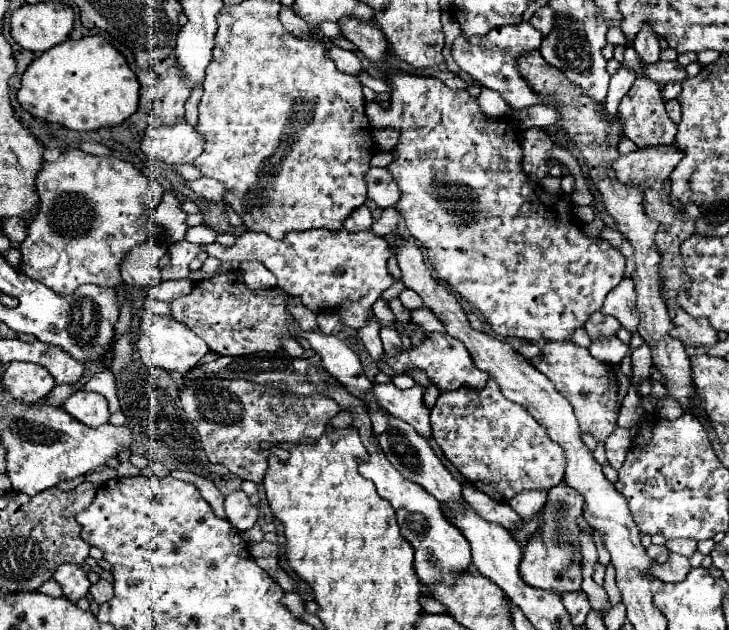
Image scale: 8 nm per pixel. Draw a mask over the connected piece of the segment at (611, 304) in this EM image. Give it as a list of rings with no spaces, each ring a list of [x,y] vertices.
[[[624,278],[620,286],[610,290],[610,294],[604,300],[604,306],[600,308],[602,314],[610,314],[620,320],[620,324],[630,332],[636,334],[638,330],[638,312],[636,312],[636,292],[634,282],[630,278]]]

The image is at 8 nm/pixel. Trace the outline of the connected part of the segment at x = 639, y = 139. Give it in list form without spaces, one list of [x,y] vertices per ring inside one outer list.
[[[636,78],[632,88],[620,102],[620,120],[624,122],[624,134],[638,146],[656,146],[656,144],[672,144],[676,136],[676,124],[668,118],[664,110],[664,98],[660,94],[660,84],[648,78]]]

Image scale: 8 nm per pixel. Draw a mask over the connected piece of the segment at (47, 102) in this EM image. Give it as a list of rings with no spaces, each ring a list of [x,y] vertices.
[[[84,36],[80,40],[68,38],[62,44],[56,44],[42,56],[38,56],[22,74],[18,90],[18,102],[32,116],[58,122],[70,130],[98,130],[104,126],[118,126],[130,118],[140,104],[140,82],[130,70],[126,58],[110,44],[98,36]]]

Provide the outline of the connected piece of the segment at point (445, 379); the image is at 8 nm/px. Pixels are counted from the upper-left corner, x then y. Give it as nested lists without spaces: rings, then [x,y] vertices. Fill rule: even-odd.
[[[428,334],[428,336],[422,340],[420,346],[412,346],[410,350],[404,350],[398,358],[388,358],[388,356],[384,356],[382,360],[388,362],[390,368],[396,370],[396,372],[406,372],[408,368],[422,368],[422,370],[426,370],[428,378],[430,378],[432,382],[436,382],[442,392],[446,392],[446,390],[456,390],[456,388],[460,388],[460,386],[484,388],[486,380],[490,378],[488,372],[476,368],[476,364],[472,362],[472,356],[470,356],[470,352],[464,348],[464,344],[458,342],[456,338],[448,336],[448,334]]]

